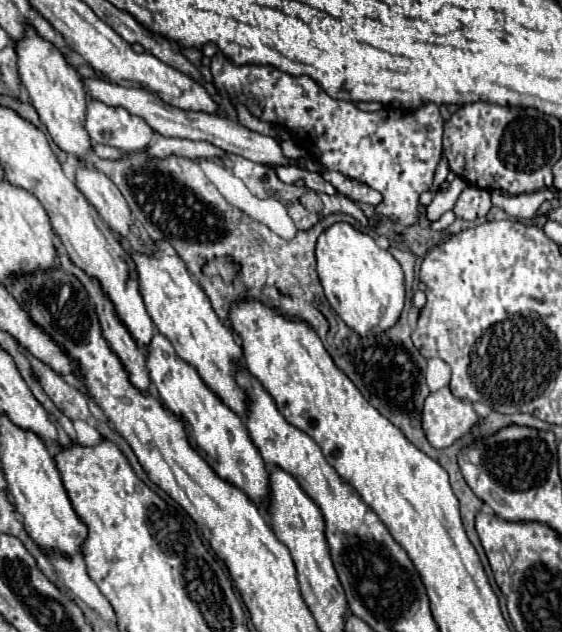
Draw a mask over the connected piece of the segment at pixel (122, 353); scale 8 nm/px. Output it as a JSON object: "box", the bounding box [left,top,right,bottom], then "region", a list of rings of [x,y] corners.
{"box":[54,238,150,392],"region":[[[58,238],[54,240],[54,244],[58,244],[58,260],[60,260],[60,266],[62,266],[64,270],[72,272],[72,274],[74,274],[74,276],[84,284],[84,288],[88,290],[88,294],[90,294],[90,298],[92,298],[92,302],[94,302],[94,306],[96,306],[96,314],[98,314],[98,318],[100,318],[100,324],[102,324],[102,334],[104,334],[104,338],[108,340],[110,348],[118,354],[118,358],[120,358],[122,364],[126,366],[126,370],[130,372],[130,382],[132,382],[136,388],[140,388],[142,392],[148,392],[150,376],[148,376],[148,370],[146,370],[146,352],[136,344],[136,340],[130,336],[130,332],[126,330],[126,326],[122,324],[122,320],[116,316],[114,304],[112,304],[112,300],[102,292],[102,286],[98,284],[98,280],[94,280],[92,276],[86,276],[86,272],[82,272],[82,270],[80,270],[80,268],[70,260],[68,252],[62,254],[62,244],[60,244]]]}

